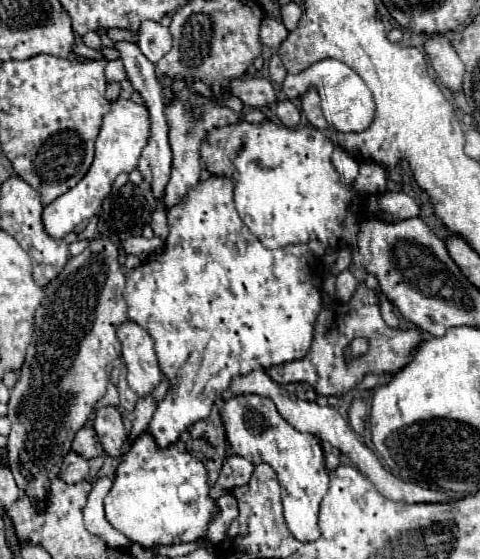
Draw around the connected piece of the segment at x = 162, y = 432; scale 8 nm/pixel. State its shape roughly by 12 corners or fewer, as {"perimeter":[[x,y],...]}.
{"perimeter":[[233,182],[167,208],[127,274],[169,446],[239,376],[303,358],[321,262],[265,248]]}

